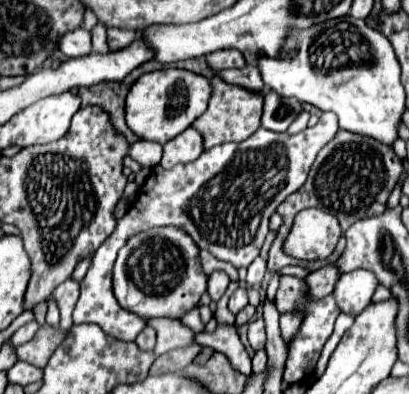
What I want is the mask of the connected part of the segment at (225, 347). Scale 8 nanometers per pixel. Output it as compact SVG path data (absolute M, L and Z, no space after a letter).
M218 326L212 334L208 332L200 332L196 336L196 342L200 346L210 346L218 352L222 352L234 370L242 372L244 376L248 376L252 372L252 364L250 364L250 356L244 348L244 344L238 338L238 332L234 326Z

